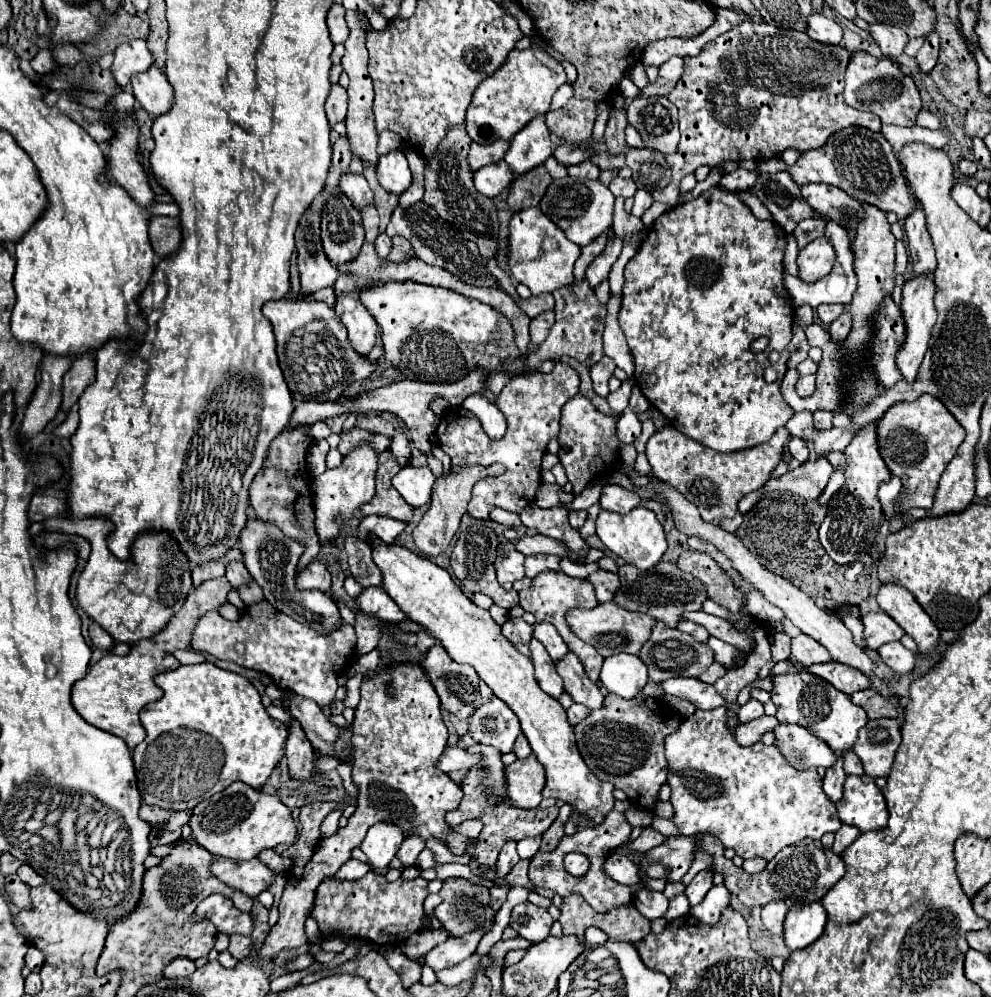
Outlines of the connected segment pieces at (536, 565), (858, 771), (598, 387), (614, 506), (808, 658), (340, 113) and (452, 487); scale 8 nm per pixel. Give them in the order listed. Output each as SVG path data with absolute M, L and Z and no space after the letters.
M530 555L526 557L524 567L526 567L526 575L532 579L542 571L560 571L558 563L560 563L560 557L556 555Z
M846 751L844 753L844 771L848 775L864 775L864 769L860 765L860 759L856 757L854 751Z
M602 357L602 359L590 369L592 383L594 383L594 393L596 393L596 395L606 397L606 395L610 393L608 381L610 381L610 377L614 375L614 369L616 369L616 363L614 363L614 359L610 359L610 357Z
M606 485L602 489L602 497L600 497L600 505L606 511L614 511L614 513L630 513L630 509L638 507L642 503L640 495L620 487L620 485Z
M798 635L792 639L792 659L802 663L804 667L830 661L828 651L818 641L812 641L810 637L804 637L804 635Z
M332 85L330 89L330 95L326 99L326 115L328 115L328 121L330 125L338 123L338 121L344 121L346 117L346 107L348 107L348 93L342 85Z
M474 465L474 467L466 467L462 469L460 473L450 473L448 477L440 477L436 479L434 487L432 487L432 499L430 499L430 507L428 511L424 513L422 521L416 525L414 529L414 543L416 547L426 555L426 557L438 557L452 541L454 533L458 531L458 525L460 525L460 519L462 515L466 513L466 505L470 501L470 491L474 487L474 483L482 477L488 477L488 475L500 475L504 471L502 465L490 465L490 467L480 467L480 465Z

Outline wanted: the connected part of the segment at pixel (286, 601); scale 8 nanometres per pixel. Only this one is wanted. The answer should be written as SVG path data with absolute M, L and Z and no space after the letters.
M252 517L246 523L244 531L240 533L240 549L244 551L244 565L252 573L254 581L264 589L266 601L272 607L276 607L280 613L290 615L298 623L304 623L318 633L332 633L332 631L336 631L344 625L344 621L340 617L340 611L338 611L336 603L332 601L332 597L328 593L298 591L296 589L296 585L294 585L296 571L290 563L296 565L296 559L300 559L300 555L304 551L304 545L300 545L294 539L284 537L280 533L280 529L276 529L274 525L262 523L256 517Z

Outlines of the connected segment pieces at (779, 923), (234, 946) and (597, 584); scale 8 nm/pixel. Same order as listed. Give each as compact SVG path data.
M772 901L762 907L762 923L768 931L782 935L784 933L784 917L788 913L788 907L784 901Z
M232 935L228 951L230 951L236 959L244 959L244 957L250 955L252 947L254 947L254 941L252 941L250 937L244 937L244 935Z
M598 569L592 575L588 575L588 581L594 585L596 597L598 597L600 603L612 601L614 591L620 587L618 575L616 573L610 573L610 571L604 571L604 569Z

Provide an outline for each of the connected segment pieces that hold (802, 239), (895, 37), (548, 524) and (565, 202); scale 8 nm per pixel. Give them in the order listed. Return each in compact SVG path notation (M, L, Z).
M820 217L800 221L800 223L796 225L796 229L794 229L794 237L796 241L798 241L798 247L808 245L808 243L814 241L816 237L822 237L822 235L824 235L824 229L826 229L826 221L822 221Z
M874 23L870 25L870 33L876 39L876 43L880 45L884 57L900 57L904 53L904 47L908 45L908 35L904 31L900 31L898 27L892 25L884 25L884 23Z
M534 504L524 508L519 514L520 519L526 527L536 529L542 535L554 537L558 541L564 541L570 547L570 559L582 561L582 557L588 551L586 541L580 537L580 531L574 529L568 523L568 511L562 507L554 509L542 509Z
M566 177L566 179L552 181L552 185L546 189L540 201L540 209L546 213L550 221L554 221L566 233L566 237L572 243L576 243L578 247L584 247L612 227L614 195L600 181L590 181L582 177Z

